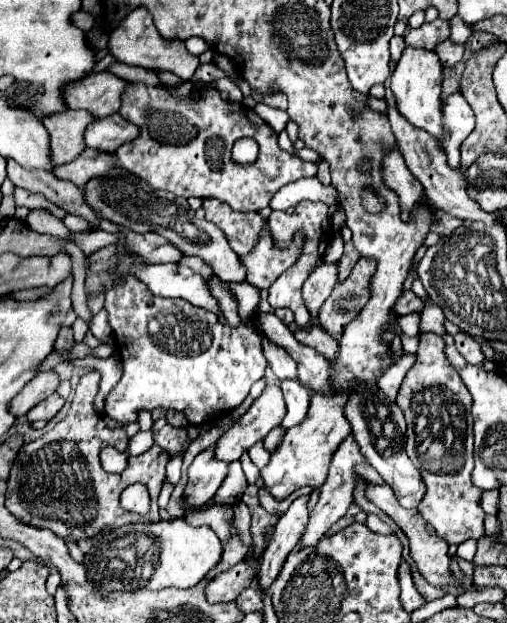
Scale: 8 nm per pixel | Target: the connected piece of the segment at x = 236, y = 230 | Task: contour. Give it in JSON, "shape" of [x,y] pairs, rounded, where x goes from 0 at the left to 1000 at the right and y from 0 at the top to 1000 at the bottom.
{"shape":[[[400,319],[400,335],[404,352],[444,374],[456,400],[471,413],[503,400],[503,393],[511,390],[511,377],[523,364],[523,352],[511,342],[499,345],[467,342],[452,335],[448,326],[436,326],[428,319]]]}

